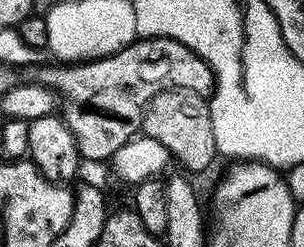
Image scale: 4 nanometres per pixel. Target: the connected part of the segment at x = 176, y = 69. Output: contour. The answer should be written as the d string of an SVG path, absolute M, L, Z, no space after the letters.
M146 38L102 58L41 68L38 82L58 95L62 110L64 106L64 123L70 128L85 163L107 163L116 155L118 148L137 137L142 126L142 103L149 102L158 92L189 90L195 94L204 94L204 86L213 85L212 69L190 48L180 46L176 62L168 66L160 46L163 45L158 44L157 39Z

